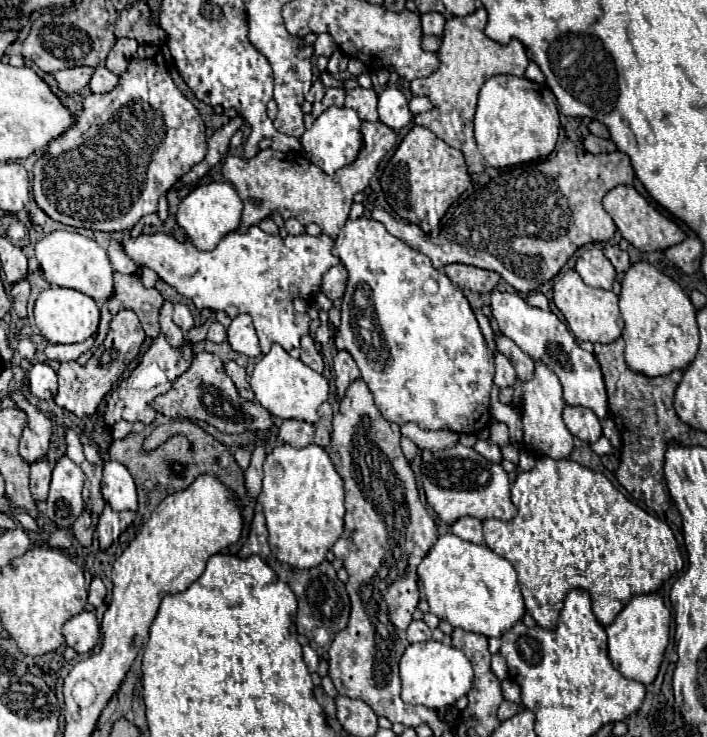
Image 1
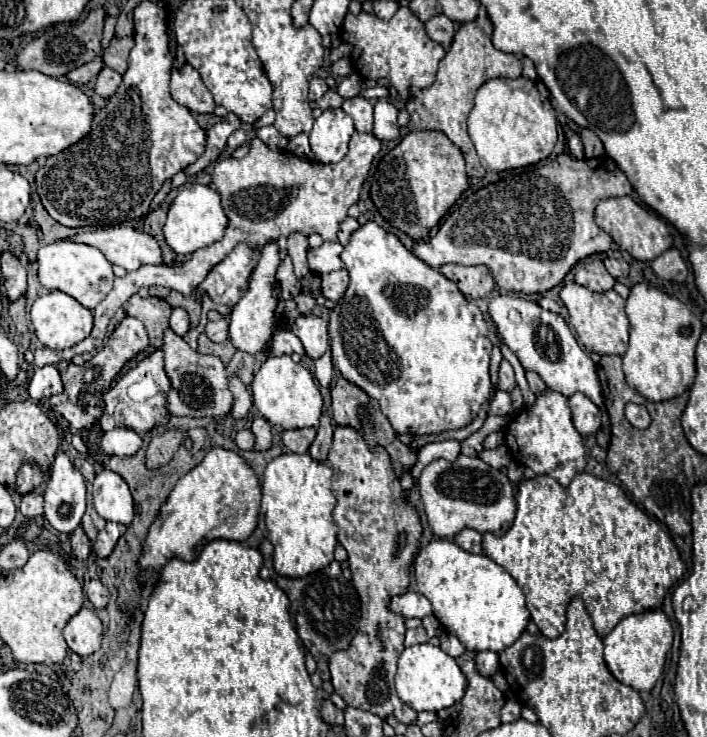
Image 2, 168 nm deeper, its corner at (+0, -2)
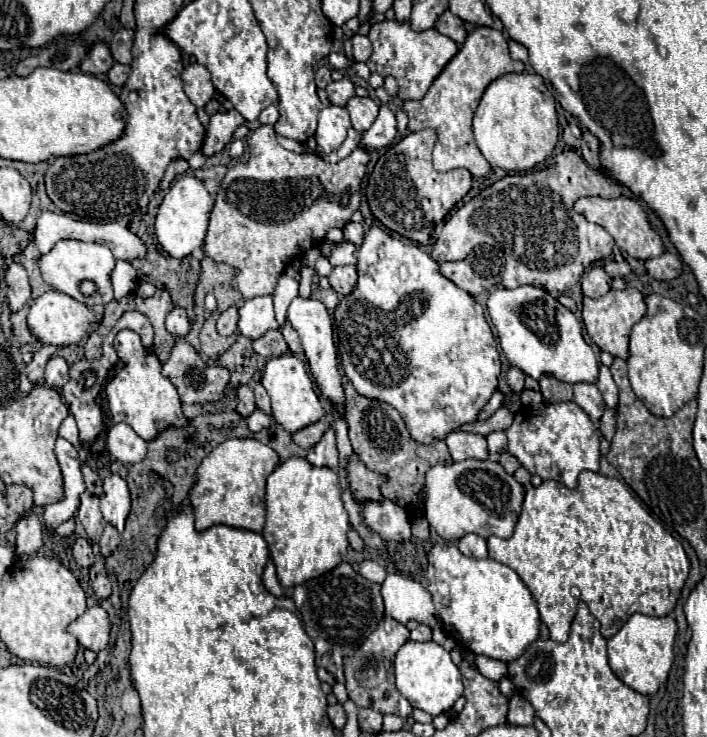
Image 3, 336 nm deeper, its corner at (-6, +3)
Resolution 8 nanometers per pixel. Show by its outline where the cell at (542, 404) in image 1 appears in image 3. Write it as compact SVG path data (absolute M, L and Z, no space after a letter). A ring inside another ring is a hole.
M550 403L536 413L516 413L514 423L506 429L508 453L514 455L522 467L540 475L544 481L554 479L574 489L580 471L598 471L598 431L588 415L574 403Z

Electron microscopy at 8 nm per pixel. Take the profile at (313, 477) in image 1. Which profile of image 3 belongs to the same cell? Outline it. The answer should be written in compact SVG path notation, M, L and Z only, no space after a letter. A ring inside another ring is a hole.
M290 457L280 463L266 483L266 527L262 537L270 545L270 553L276 565L276 575L284 587L300 585L312 577L320 577L322 573L334 569L342 563L348 551L348 513L342 505L340 497L340 481L338 473L330 467L312 467L304 457Z

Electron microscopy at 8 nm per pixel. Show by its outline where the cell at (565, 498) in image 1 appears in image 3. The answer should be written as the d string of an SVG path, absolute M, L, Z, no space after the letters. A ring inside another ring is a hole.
M582 471L576 489L568 489L560 481L542 481L538 487L528 487L514 535L510 539L488 537L488 551L492 559L512 567L532 591L540 619L550 629L550 639L560 643L568 639L578 601L588 605L602 625L602 635L608 639L618 633L626 619L636 611L656 617L668 615L674 609L690 571L690 559L680 541L654 521L647 507L644 508L642 501L624 482L594 471Z

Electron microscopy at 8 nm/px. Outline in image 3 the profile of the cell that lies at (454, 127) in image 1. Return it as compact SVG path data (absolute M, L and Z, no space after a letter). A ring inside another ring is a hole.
M476 27L468 33L460 51L448 61L442 73L436 77L428 93L418 101L406 101L402 105L408 115L408 129L418 131L432 127L438 131L438 141L432 151L432 161L436 171L450 171L456 167L466 167L474 177L484 177L490 171L488 161L480 153L474 135L472 135L472 117L478 107L478 101L490 81L506 75L506 73L522 73L524 63L514 61L508 51L508 43L502 31L494 27Z

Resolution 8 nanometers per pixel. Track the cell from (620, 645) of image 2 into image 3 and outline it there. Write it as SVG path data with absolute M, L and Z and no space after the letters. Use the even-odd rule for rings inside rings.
M634 613L622 629L608 639L608 659L612 671L634 691L644 695L654 695L668 679L668 671L674 661L674 639L678 625L674 617L650 617L642 613Z

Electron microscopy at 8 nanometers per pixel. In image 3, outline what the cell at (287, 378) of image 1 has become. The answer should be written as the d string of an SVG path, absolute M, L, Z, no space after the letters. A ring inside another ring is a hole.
M292 353L270 359L266 363L266 369L264 369L260 381L270 395L272 415L274 415L276 423L280 423L286 431L294 433L302 427L308 427L308 425L316 423L324 415L324 407L322 407L320 397L316 393L316 385L312 381L310 373L306 371L306 365L300 359L296 359Z

